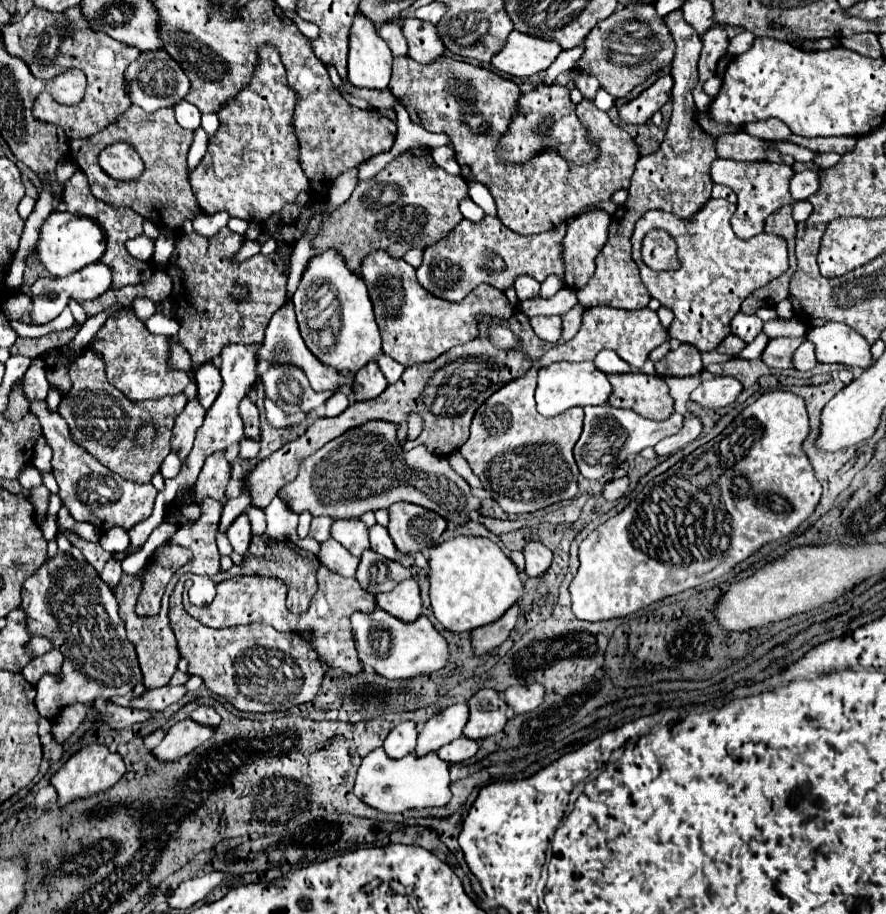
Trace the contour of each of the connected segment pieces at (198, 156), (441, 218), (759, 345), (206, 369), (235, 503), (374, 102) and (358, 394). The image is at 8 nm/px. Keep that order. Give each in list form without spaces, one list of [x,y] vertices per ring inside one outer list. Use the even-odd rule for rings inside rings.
[[[198,127],[194,131],[193,143],[187,155],[188,178],[190,173],[196,168],[198,163],[205,155],[207,151],[208,141],[209,136],[207,135],[207,133],[201,127]]]
[[[420,149],[404,151],[398,157],[394,157],[372,179],[360,181],[346,203],[326,213],[324,221],[320,223],[320,231],[312,237],[312,249],[314,249],[312,255],[320,255],[326,249],[336,249],[352,273],[356,273],[362,261],[378,249],[386,251],[390,257],[400,259],[408,249],[424,249],[446,237],[464,219],[458,209],[458,203],[464,197],[468,197],[468,187],[462,177],[448,175],[442,167],[434,163],[428,151],[420,151]]]
[[[760,331],[758,337],[750,345],[746,345],[746,349],[738,357],[742,357],[742,359],[758,359],[762,355],[766,343],[768,343],[768,335],[764,331]]]
[[[210,363],[210,365],[202,365],[202,369],[196,371],[196,383],[198,383],[198,401],[204,409],[210,409],[214,399],[218,397],[220,389],[222,389],[222,379],[220,379],[220,371]]]
[[[242,491],[236,499],[230,499],[224,503],[224,509],[222,509],[222,519],[220,519],[220,533],[226,533],[228,527],[232,525],[232,521],[244,513],[244,509],[250,505],[250,497],[246,497],[246,493]]]
[[[344,83],[342,85],[350,95],[354,95],[354,97],[362,97],[362,99],[366,99],[372,107],[376,107],[376,109],[384,109],[384,107],[392,107],[392,103],[396,101],[396,97],[390,93],[390,91],[374,91],[374,89],[358,89],[358,87],[354,87],[354,85],[350,85],[350,83]]]
[[[370,361],[370,365],[362,367],[354,375],[354,381],[356,381],[354,383],[354,397],[356,397],[356,401],[374,399],[388,387],[388,381],[386,381],[386,377],[380,371],[376,361]]]

